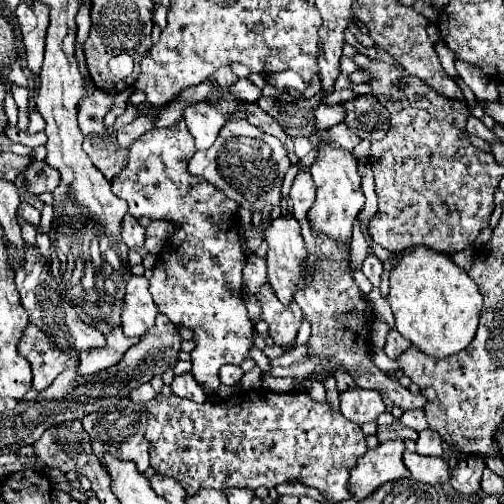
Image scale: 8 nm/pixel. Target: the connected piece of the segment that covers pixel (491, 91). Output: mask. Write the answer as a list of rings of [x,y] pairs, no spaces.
[[[456,61],[456,71],[462,77],[462,81],[474,91],[476,95],[477,105],[472,109],[472,115],[478,119],[482,119],[485,114],[484,105],[488,101],[498,101],[500,93],[496,89],[496,83],[490,85],[490,79],[480,71],[474,69],[470,63],[466,61]]]

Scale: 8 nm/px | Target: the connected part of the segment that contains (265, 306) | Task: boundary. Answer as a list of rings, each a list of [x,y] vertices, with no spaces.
[[[266,283],[256,293],[260,307],[262,307],[262,319],[268,323],[270,337],[276,345],[290,345],[296,339],[296,331],[302,323],[302,311],[296,303],[284,305],[274,295],[272,287]]]

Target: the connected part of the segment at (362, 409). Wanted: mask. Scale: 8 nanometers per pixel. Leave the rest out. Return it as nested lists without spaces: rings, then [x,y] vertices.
[[[360,387],[344,391],[340,395],[340,407],[342,407],[342,415],[358,425],[376,421],[378,415],[386,411],[378,391],[360,389]]]

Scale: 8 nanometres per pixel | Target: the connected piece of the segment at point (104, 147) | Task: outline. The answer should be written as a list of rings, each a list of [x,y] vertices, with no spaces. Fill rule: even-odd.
[[[96,89],[82,99],[78,109],[78,125],[84,136],[83,150],[102,175],[112,181],[126,165],[128,151],[120,151],[116,135],[110,135],[102,125],[104,115],[112,107],[113,94]]]

